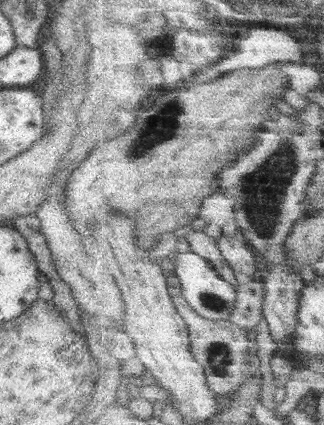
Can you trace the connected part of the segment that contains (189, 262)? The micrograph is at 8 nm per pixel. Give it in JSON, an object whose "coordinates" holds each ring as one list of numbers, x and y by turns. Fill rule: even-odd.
{"coordinates":[[196,252,178,253,175,257,175,273,180,278,184,297,193,308,206,319,230,319,237,306,239,291,232,283,216,271,216,268,204,256]]}

